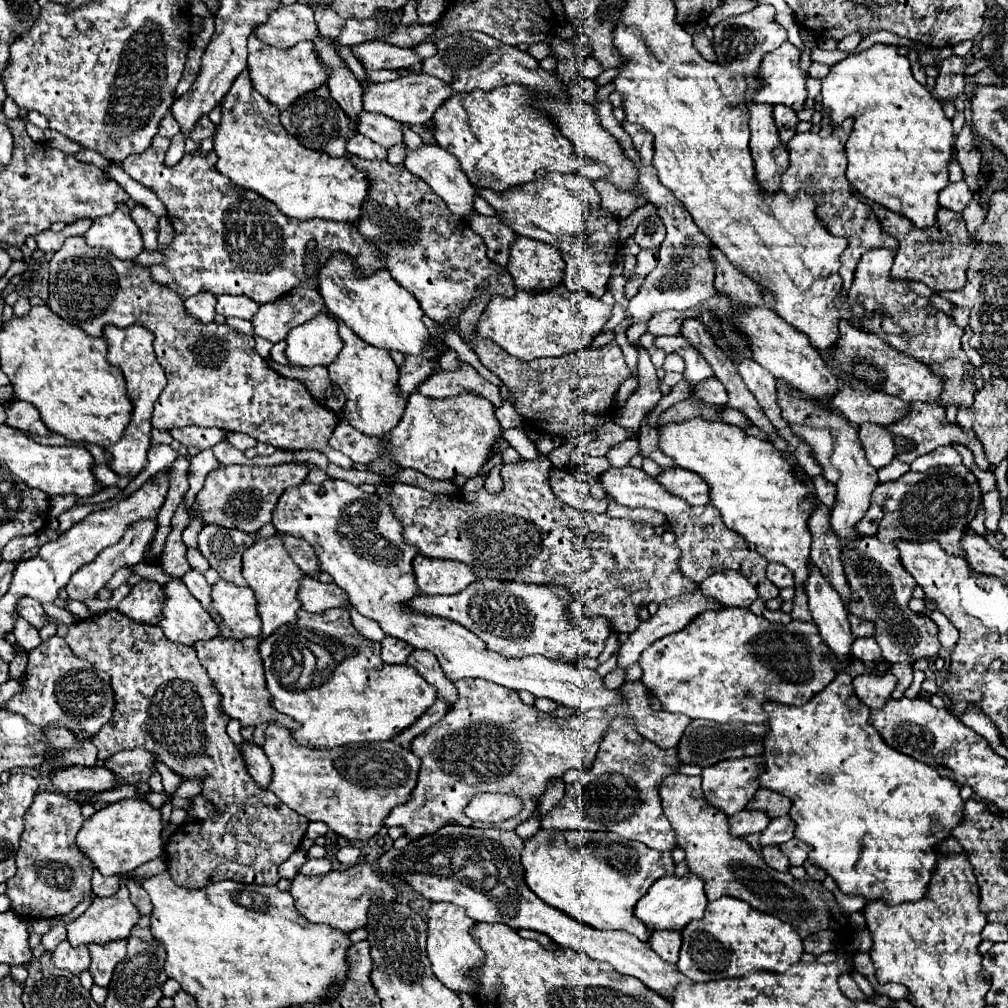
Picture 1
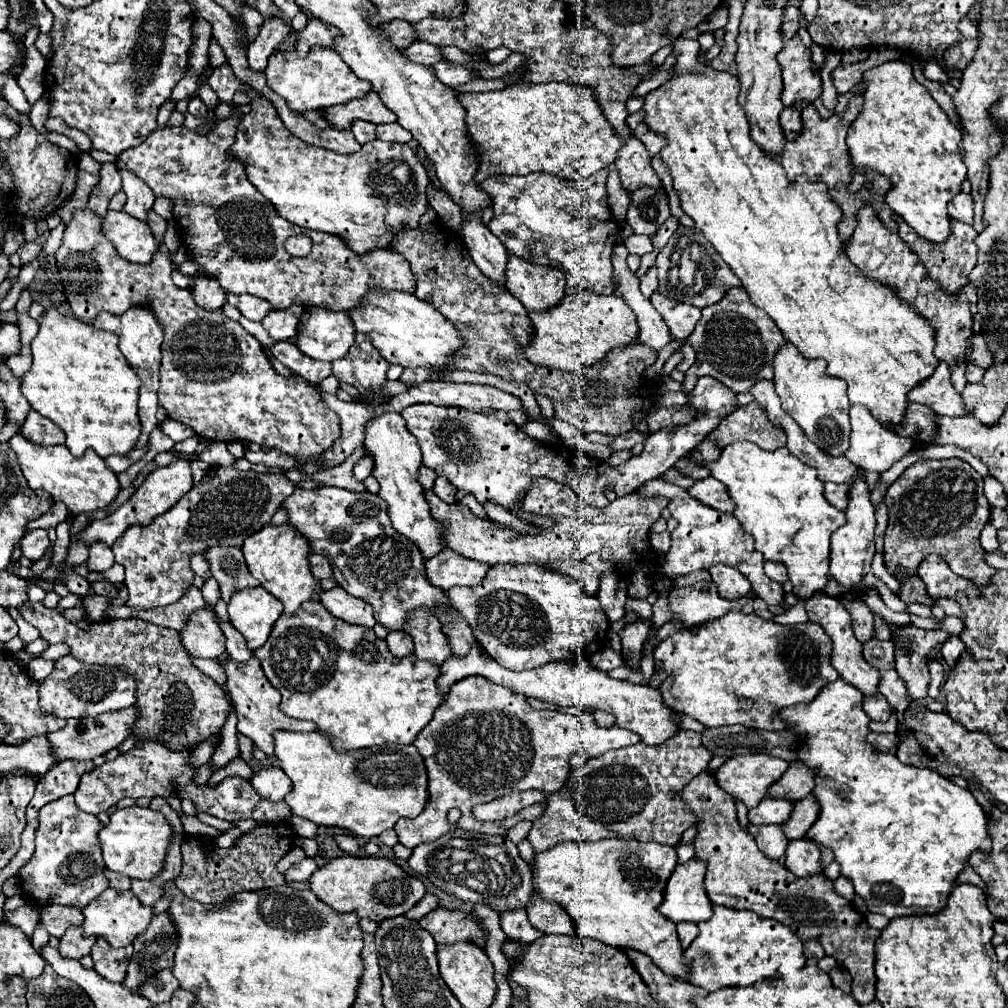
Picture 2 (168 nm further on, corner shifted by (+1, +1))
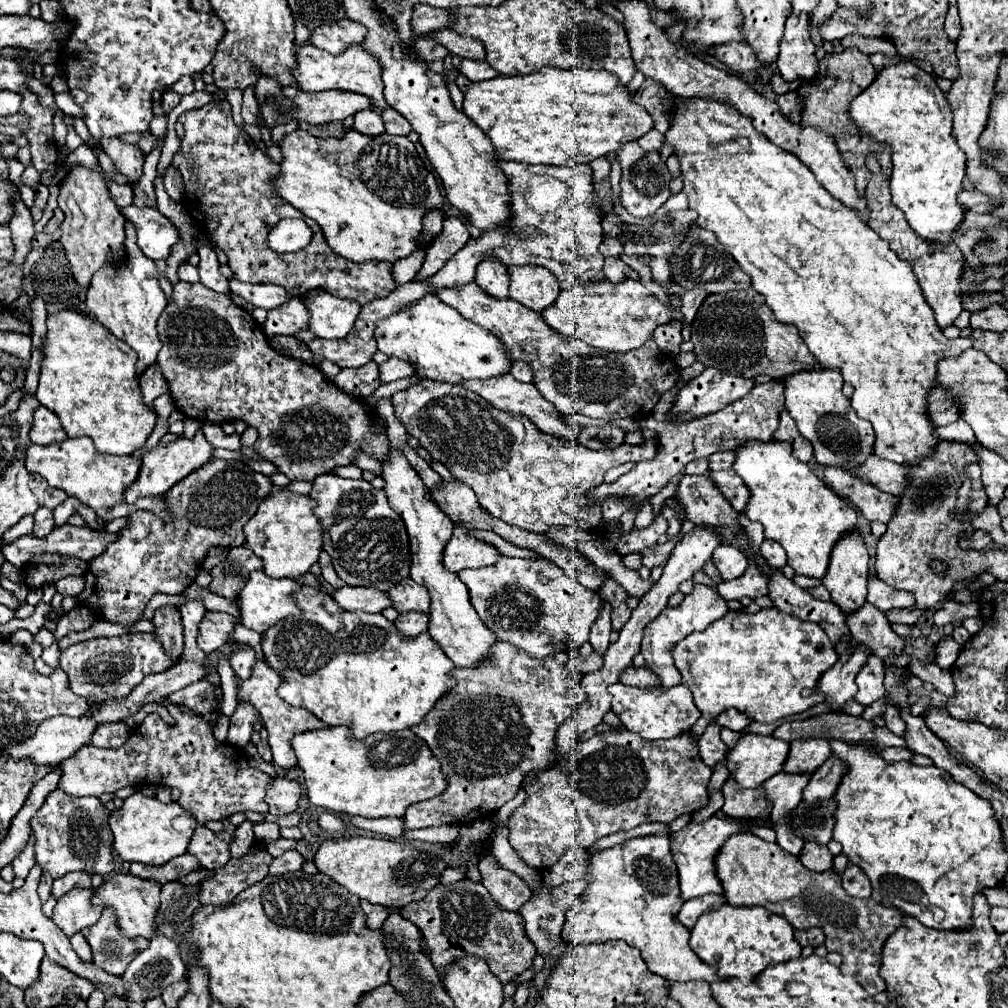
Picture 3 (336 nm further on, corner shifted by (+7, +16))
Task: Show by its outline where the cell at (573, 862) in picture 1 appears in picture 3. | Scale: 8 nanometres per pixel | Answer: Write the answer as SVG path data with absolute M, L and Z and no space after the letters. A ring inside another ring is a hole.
M647 834L631 838L613 848L595 852L589 856L589 880L587 890L583 892L585 902L567 912L567 922L563 928L563 940L569 944L593 944L593 942L609 942L609 940L625 940L629 946L641 950L643 962L653 974L663 976L671 982L689 982L689 980L705 980L709 984L721 980L717 976L717 968L703 964L699 956L689 948L691 930L685 928L677 920L677 912L681 910L681 894L679 894L679 876L677 866L671 856L671 834Z

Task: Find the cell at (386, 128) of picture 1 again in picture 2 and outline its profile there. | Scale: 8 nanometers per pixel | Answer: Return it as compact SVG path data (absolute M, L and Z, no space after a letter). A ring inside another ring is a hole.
M381 123L377 125L377 139L391 141L391 143L407 143L411 141L411 133L399 127L399 123Z

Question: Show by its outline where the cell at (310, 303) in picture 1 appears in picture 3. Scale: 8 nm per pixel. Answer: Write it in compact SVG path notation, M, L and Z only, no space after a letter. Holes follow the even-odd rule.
M293 296L287 304L281 308L269 310L267 320L263 324L263 332L267 336L283 334L283 336L295 336L299 330L309 328L309 310L305 308L303 300Z

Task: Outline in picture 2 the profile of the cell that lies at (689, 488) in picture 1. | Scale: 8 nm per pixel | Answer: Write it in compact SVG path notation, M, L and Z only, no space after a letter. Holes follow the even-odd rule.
M707 477L707 479L699 479L695 481L693 487L687 489L687 493L701 501L703 505L709 505L709 507L715 507L717 511L723 511L723 513L731 513L733 511L733 503L727 495L727 489L723 487L723 483L719 483L717 479L713 477Z

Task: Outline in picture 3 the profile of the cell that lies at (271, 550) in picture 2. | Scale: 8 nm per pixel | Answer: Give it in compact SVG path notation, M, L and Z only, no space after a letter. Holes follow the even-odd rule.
M273 488L273 492L259 504L255 516L245 524L247 546L265 562L263 570L271 578L297 580L319 560L323 550L323 532L313 508L313 498L295 494L287 488Z

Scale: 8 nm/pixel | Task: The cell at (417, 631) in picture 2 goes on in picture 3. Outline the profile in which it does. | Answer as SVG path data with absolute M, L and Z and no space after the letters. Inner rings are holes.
M405 578L401 580L401 584L395 584L393 588L389 588L389 598L393 600L393 608L403 614L403 612L427 612L429 610L429 592L425 592L425 588L421 588L415 580Z

